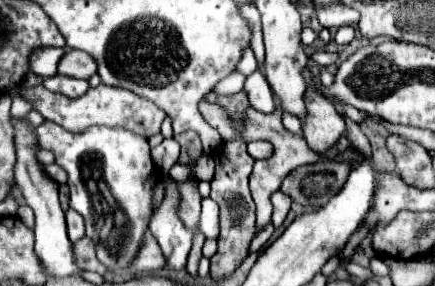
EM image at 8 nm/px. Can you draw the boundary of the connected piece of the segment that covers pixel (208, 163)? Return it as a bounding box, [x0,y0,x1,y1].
[194,153,214,181]

